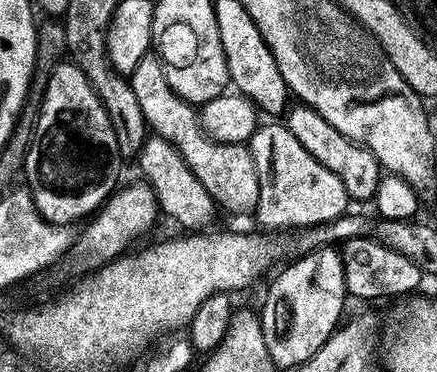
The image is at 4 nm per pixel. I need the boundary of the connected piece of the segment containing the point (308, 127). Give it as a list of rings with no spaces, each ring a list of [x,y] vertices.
[[[303,112],[307,114],[288,113],[285,118],[285,124],[301,144],[305,144],[305,152],[309,152],[318,162],[325,164],[341,184],[345,184],[345,192],[348,199],[359,202],[370,203],[377,192],[377,184],[381,177],[381,167],[377,156],[368,146],[362,142],[354,142],[349,136],[342,134],[325,116],[314,112]]]

